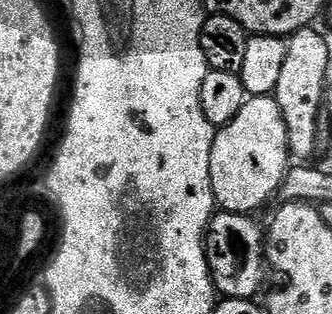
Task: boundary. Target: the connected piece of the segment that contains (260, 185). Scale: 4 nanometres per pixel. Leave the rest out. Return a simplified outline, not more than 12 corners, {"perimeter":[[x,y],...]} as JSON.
{"perimeter":[[272,95],[217,130],[210,181],[221,211],[256,213],[289,166]]}

